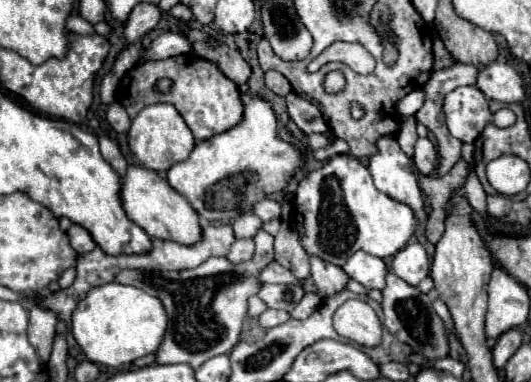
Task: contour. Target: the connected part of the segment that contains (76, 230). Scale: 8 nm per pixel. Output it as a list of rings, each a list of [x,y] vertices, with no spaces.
[[[73,224],[69,230],[67,230],[67,236],[69,236],[69,244],[71,248],[77,252],[77,254],[85,254],[85,252],[91,252],[95,248],[95,242],[93,238],[89,236],[89,232],[77,224]]]

